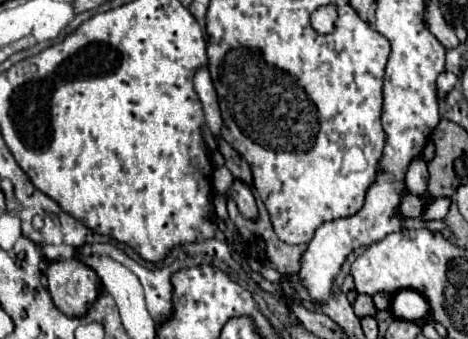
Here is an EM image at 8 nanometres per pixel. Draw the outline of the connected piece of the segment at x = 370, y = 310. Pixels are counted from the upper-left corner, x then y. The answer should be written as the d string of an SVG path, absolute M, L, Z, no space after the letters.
M359 294L359 296L355 298L353 310L355 310L355 314L357 314L359 318L363 318L363 316L375 316L375 312L377 312L377 308L375 308L375 304L373 304L373 298L371 298L369 294Z

